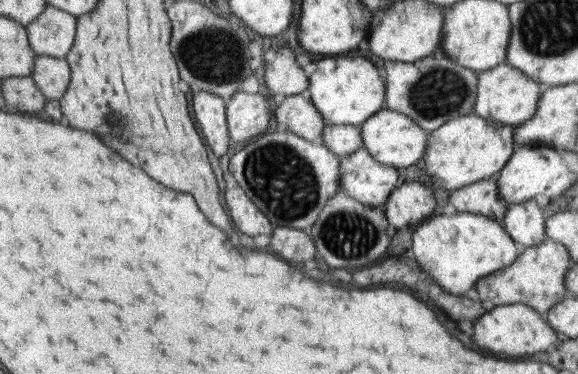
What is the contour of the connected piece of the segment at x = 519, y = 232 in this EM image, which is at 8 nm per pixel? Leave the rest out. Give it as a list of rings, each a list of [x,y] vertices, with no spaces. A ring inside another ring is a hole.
[[[534,200],[509,205],[502,225],[515,242],[531,247],[544,238],[544,218]]]

